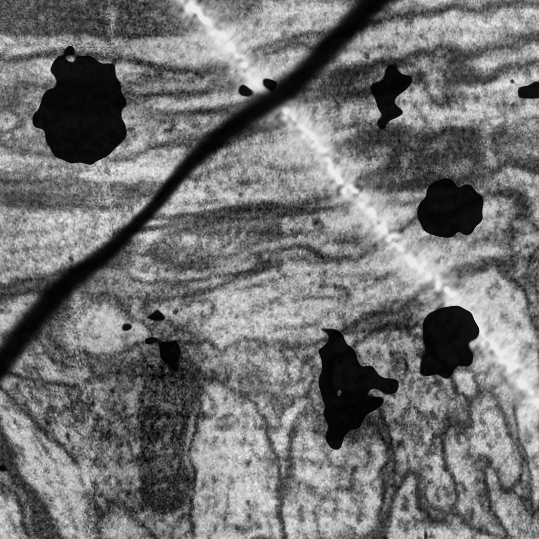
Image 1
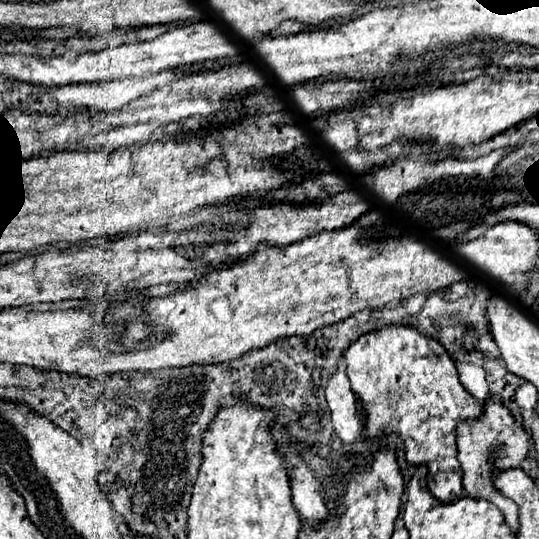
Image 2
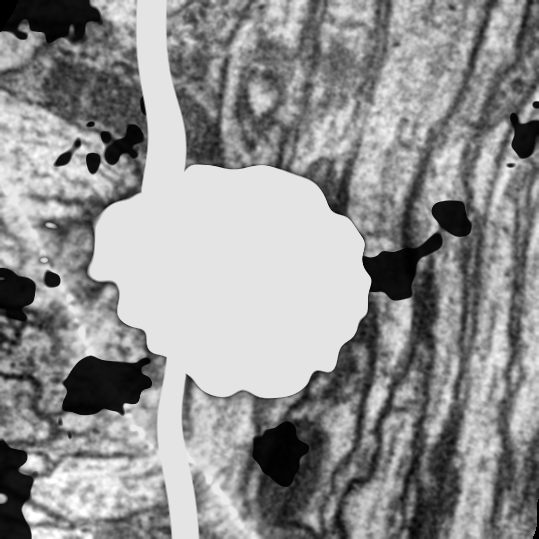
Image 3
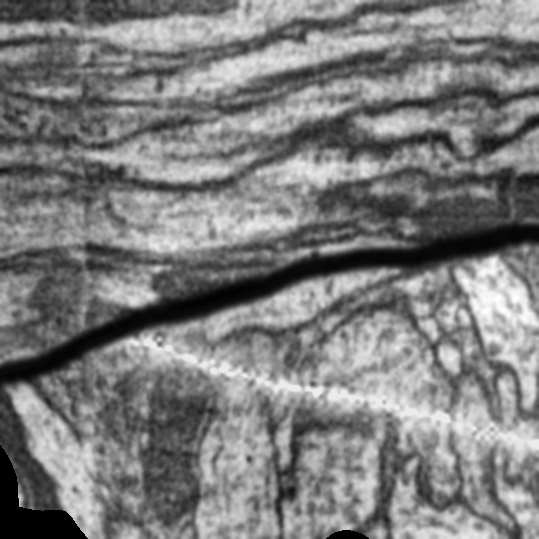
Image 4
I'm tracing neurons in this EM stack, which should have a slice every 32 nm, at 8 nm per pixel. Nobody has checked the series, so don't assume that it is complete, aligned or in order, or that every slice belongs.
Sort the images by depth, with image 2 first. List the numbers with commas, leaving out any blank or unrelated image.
2, 3, 4, 1

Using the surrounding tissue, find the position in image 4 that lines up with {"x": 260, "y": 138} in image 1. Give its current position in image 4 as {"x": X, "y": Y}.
{"x": 267, "y": 175}

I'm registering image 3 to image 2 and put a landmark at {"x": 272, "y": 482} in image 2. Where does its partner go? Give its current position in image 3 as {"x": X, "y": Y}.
{"x": 51, "y": 182}

